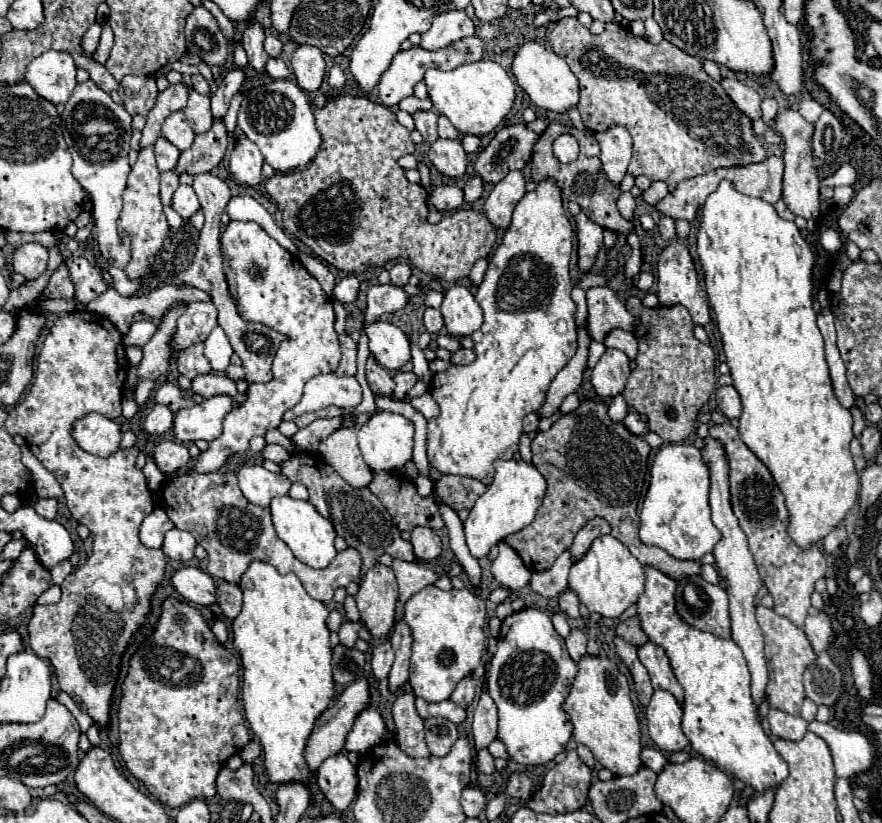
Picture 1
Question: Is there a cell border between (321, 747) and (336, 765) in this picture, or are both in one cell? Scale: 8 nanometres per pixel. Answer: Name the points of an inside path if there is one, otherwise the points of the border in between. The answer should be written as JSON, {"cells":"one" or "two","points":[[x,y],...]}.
{"cells":"two","points":[[315,772],[319,769],[319,766],[321,766],[321,764],[326,759],[329,759],[329,756],[336,756],[337,754],[341,753]]}

